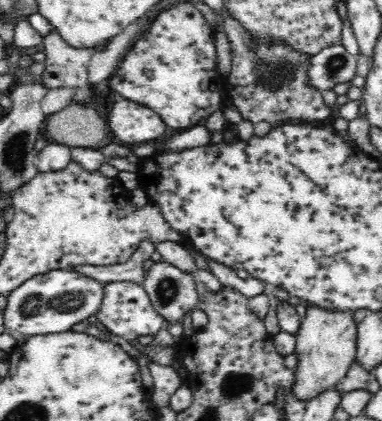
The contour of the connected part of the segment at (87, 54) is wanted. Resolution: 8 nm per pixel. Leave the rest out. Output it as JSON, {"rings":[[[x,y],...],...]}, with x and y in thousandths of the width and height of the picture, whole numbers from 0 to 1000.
{"rings":[[[144,69],[113,88],[120,128],[120,171],[102,188],[120,214],[141,209],[204,211],[194,245],[228,247],[241,238],[241,207],[230,192],[236,143],[251,112],[194,114],[168,97]]]}

